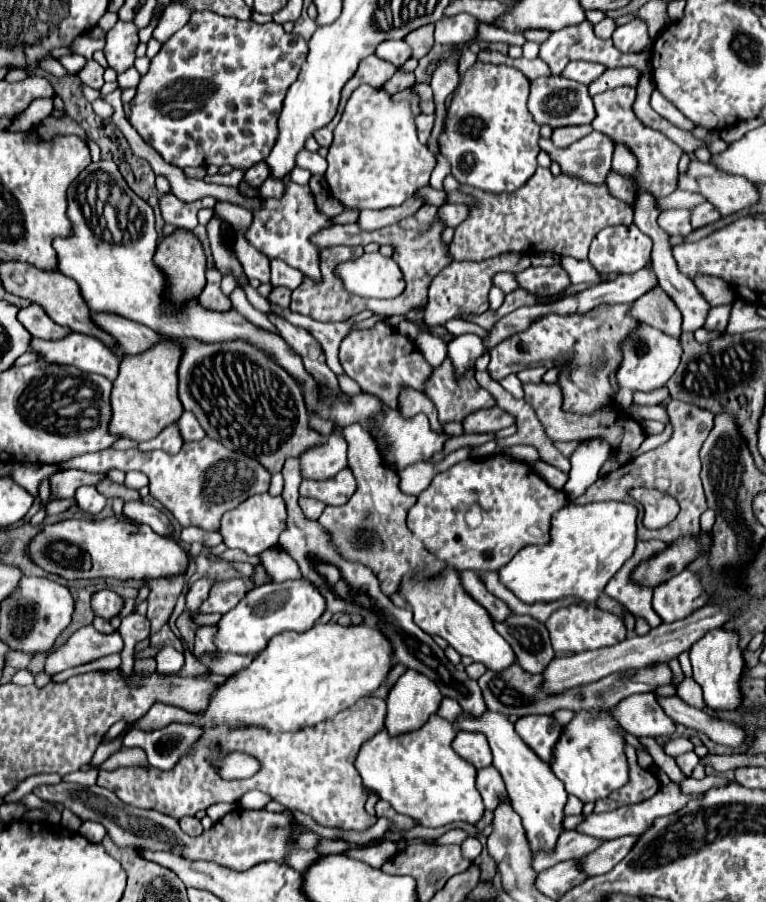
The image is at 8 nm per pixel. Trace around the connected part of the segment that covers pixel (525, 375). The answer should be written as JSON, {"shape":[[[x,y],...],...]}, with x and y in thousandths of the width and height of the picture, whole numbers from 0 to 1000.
{"shape":[[[689,408],[689,410],[676,412],[676,419],[679,419],[679,424],[708,424],[710,412],[713,412],[713,408]]]}

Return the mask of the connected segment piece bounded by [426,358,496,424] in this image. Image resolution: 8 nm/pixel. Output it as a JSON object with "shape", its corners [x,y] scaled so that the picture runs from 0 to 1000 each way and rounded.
{"shape":[[[585,397],[574,408],[567,410],[561,421],[556,424],[556,439],[567,446],[577,470],[603,468],[614,457],[648,448],[645,441],[624,428],[616,412],[611,412],[601,424],[595,424]]]}

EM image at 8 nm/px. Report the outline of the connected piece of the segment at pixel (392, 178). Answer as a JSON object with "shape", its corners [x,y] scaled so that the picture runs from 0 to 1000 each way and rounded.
{"shape":[[[480,93],[467,95],[446,126],[446,133],[436,142],[436,157],[431,162],[431,169],[426,173],[428,188],[426,200],[431,206],[431,215],[444,222],[452,231],[483,231],[483,233],[499,233],[509,228],[522,228],[530,220],[535,220],[543,211],[559,204],[561,193],[569,184],[567,171],[559,166],[556,160],[548,160],[540,126],[535,122],[533,113],[514,113],[509,104],[499,98],[486,98]]]}

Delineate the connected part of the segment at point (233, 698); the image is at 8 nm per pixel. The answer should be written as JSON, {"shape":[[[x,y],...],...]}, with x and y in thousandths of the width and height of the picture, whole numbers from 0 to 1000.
{"shape":[[[431,690],[413,692],[399,701],[376,698],[355,707],[324,741],[298,752],[282,765],[266,789],[274,796],[269,807],[287,803],[311,807],[319,800],[376,812],[410,805],[491,767],[512,743],[512,725],[509,710],[493,696],[475,692],[444,694]]]}

